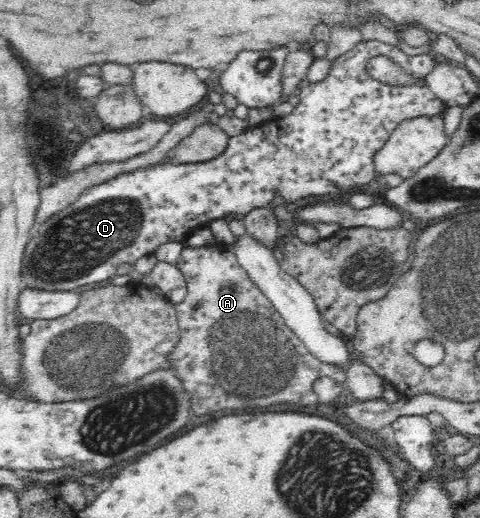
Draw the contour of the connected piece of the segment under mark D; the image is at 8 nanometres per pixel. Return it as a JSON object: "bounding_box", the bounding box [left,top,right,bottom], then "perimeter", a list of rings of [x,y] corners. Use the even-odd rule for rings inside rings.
{"bounding_box":[22,40,446,291],"perimeter":[[[361,40],[361,42],[355,44],[351,50],[331,60],[331,68],[329,68],[327,76],[325,76],[321,82],[315,82],[315,84],[309,83],[308,86],[299,88],[296,96],[294,96],[299,100],[299,104],[295,104],[295,107],[287,116],[283,116],[283,118],[271,118],[253,128],[247,128],[246,131],[238,136],[229,137],[224,151],[220,156],[213,158],[213,160],[188,164],[179,163],[178,165],[164,161],[145,171],[136,171],[113,178],[113,180],[109,180],[106,184],[99,184],[99,186],[83,192],[71,206],[51,216],[51,218],[36,231],[35,236],[29,239],[29,242],[26,244],[22,276],[27,286],[41,290],[73,291],[78,286],[83,286],[84,284],[93,284],[93,282],[101,282],[102,280],[113,278],[117,268],[119,268],[121,264],[134,265],[139,258],[145,258],[147,255],[153,254],[161,244],[165,244],[166,242],[184,243],[191,233],[197,229],[208,226],[215,219],[225,218],[229,214],[239,214],[242,216],[251,212],[251,210],[255,210],[255,208],[267,206],[269,202],[279,197],[281,197],[281,200],[285,203],[291,202],[291,204],[297,204],[297,202],[307,200],[307,198],[323,198],[323,196],[325,196],[326,199],[331,198],[331,201],[334,202],[337,198],[343,199],[344,196],[350,196],[352,193],[360,190],[361,186],[365,186],[365,184],[369,184],[371,180],[377,178],[376,165],[373,159],[377,152],[383,148],[383,145],[387,142],[387,139],[391,136],[395,128],[398,127],[399,123],[402,123],[403,120],[422,118],[423,116],[439,116],[439,114],[446,112],[446,104],[442,100],[439,100],[429,90],[429,87],[426,86],[426,75],[432,71],[432,68],[435,68],[435,65],[435,55],[430,50],[409,50],[402,43],[393,46],[393,44],[386,44],[385,42],[381,42],[381,40]],[[377,56],[388,58],[393,64],[396,64],[402,72],[414,76],[414,83],[412,85],[395,85],[395,83],[387,83],[387,81],[379,81],[371,77],[369,71],[367,71],[367,64],[369,64],[371,58]]]}

